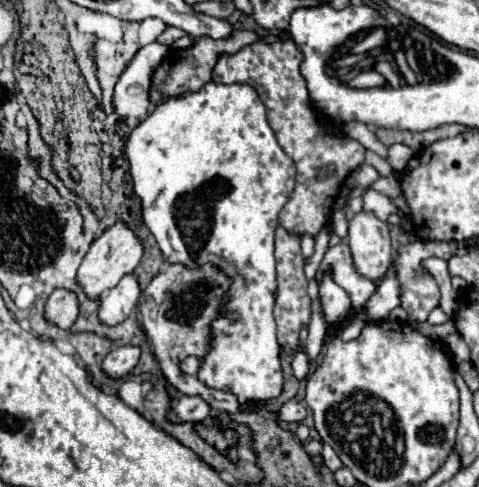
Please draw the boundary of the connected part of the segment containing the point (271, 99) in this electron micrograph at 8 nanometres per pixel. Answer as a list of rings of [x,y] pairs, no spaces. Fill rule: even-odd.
[[[270,34],[256,44],[244,46],[236,54],[220,54],[212,72],[212,82],[242,82],[250,84],[258,92],[280,146],[284,146],[286,154],[296,164],[296,182],[288,194],[288,204],[280,210],[280,226],[288,232],[308,232],[316,236],[330,222],[332,204],[340,194],[340,186],[348,174],[364,162],[366,148],[352,138],[340,142],[332,124],[314,112],[308,98],[306,80],[300,74],[300,62],[302,54],[292,40],[280,40]]]

